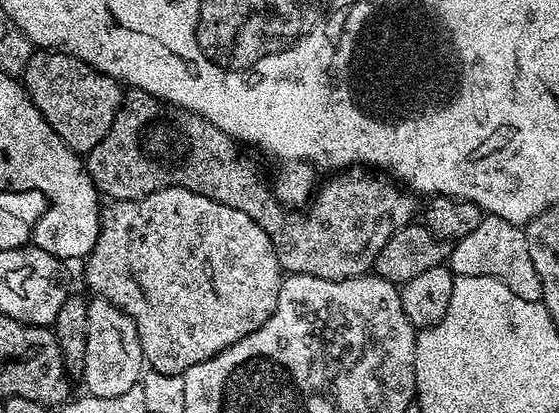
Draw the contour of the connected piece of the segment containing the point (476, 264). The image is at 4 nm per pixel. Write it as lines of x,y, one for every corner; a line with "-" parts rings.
489,214
483,217
481,224
469,236
454,243
449,250
449,269
452,274
465,276
489,276
501,280
521,300
530,302
543,301
543,285
541,276
537,276
537,268
533,268
533,259
529,256
527,231
523,226
514,226
509,220
501,220
501,216

